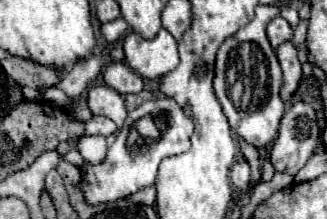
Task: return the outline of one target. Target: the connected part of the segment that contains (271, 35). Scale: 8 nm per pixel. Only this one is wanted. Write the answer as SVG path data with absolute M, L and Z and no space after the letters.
M278 16L268 24L268 40L274 48L278 48L282 42L292 40L292 36L294 36L294 28L284 18Z

